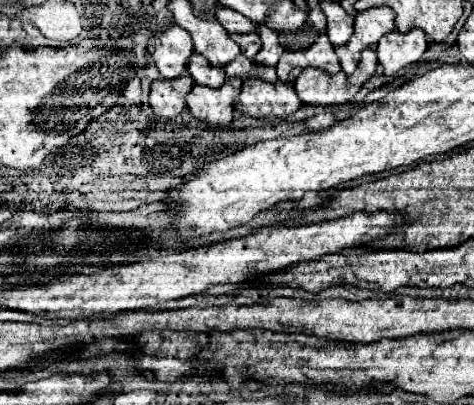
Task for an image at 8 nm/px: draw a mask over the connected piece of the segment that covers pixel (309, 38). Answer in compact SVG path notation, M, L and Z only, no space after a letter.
M303 25L303 27L299 27L297 31L293 31L293 33L279 33L279 39L283 39L283 45L285 45L285 49L287 47L293 47L293 45L311 45L315 39L319 37L319 33L317 31L313 31L309 25Z

